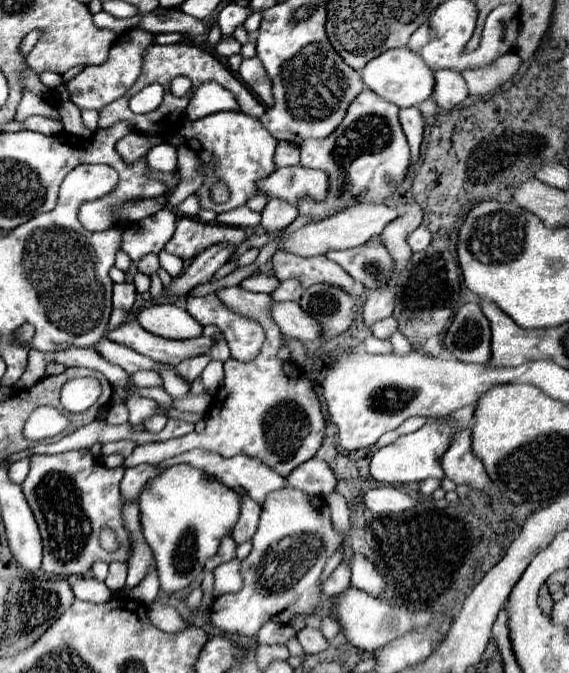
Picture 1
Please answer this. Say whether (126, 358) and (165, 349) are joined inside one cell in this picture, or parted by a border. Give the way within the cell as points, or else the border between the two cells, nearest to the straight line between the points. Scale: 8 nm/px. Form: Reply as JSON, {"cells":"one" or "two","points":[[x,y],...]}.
{"cells":"two","points":[[106,335],[113,342],[128,346],[135,350],[135,352],[152,358],[155,362],[165,363],[175,368]]}

